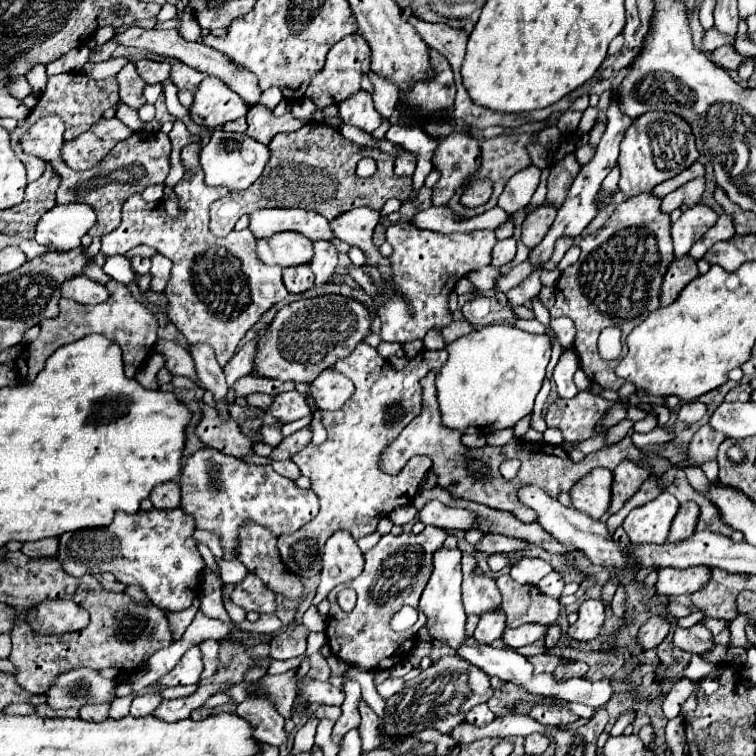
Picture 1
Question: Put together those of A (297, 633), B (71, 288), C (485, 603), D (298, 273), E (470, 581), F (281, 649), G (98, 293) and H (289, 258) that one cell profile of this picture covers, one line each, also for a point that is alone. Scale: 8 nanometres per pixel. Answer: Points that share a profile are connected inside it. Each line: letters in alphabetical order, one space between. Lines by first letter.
A F
B G
C E
D
H

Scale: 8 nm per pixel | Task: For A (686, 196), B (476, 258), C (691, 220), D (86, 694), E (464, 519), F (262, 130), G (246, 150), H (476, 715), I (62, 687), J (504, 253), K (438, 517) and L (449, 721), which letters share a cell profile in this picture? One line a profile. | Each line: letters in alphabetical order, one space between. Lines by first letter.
A
B
C
D I
E K
F
G
H
J
L

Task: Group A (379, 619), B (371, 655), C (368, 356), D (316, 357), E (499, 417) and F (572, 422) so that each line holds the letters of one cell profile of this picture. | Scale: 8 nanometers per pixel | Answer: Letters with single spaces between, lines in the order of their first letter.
A B
C
D
E
F

